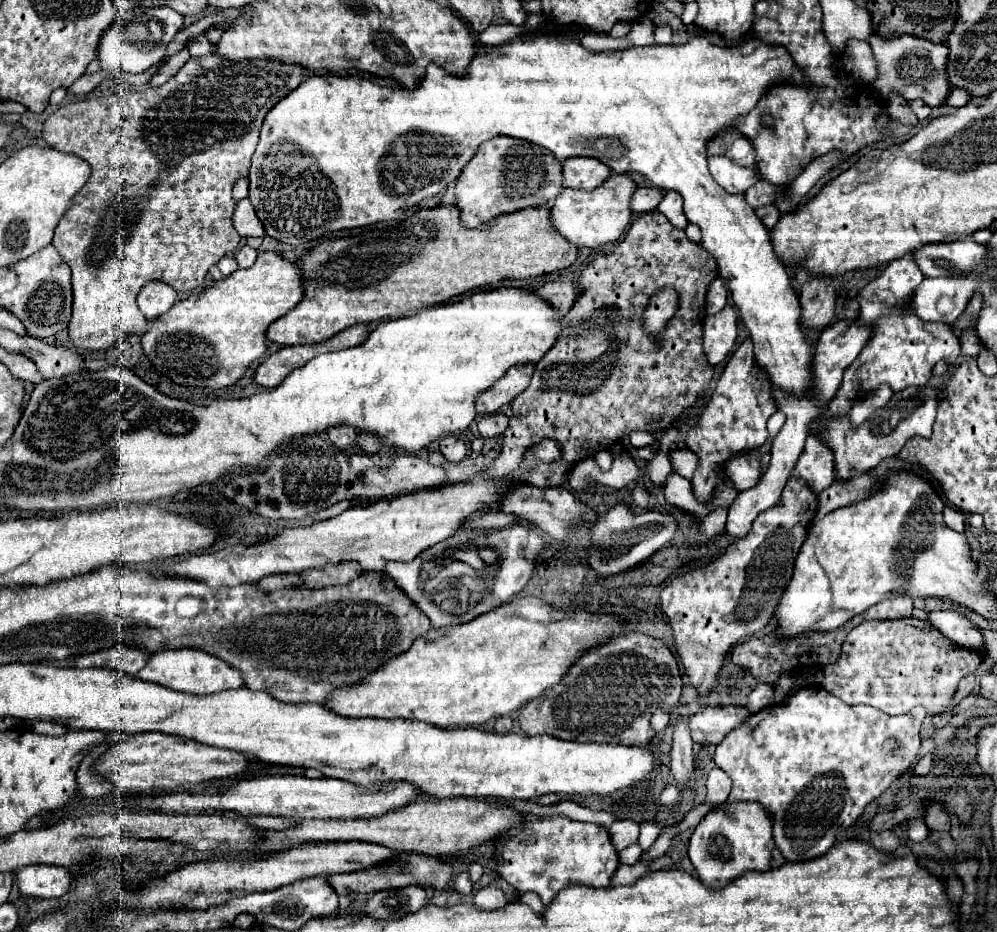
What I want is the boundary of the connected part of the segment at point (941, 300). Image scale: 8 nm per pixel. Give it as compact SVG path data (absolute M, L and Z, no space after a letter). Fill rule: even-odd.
M928 277L916 289L912 297L912 309L924 321L942 321L952 325L958 315L964 311L966 303L974 295L974 279L972 277Z

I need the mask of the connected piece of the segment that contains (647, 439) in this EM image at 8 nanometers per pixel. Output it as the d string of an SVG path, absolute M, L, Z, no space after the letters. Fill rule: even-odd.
M636 431L636 435L630 435L630 445L632 447L648 447L654 441L656 441L654 435L644 435L644 431Z

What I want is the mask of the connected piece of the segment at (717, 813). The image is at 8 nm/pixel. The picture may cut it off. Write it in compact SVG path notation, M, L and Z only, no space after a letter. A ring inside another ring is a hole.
M724 803L710 811L694 829L688 841L688 857L698 873L698 879L708 889L726 887L740 873L768 871L774 839L772 821L758 803Z

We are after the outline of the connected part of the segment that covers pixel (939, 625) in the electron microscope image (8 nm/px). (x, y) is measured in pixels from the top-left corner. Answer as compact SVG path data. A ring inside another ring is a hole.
M932 611L928 613L928 621L960 647L978 647L980 643L980 629L960 611Z

